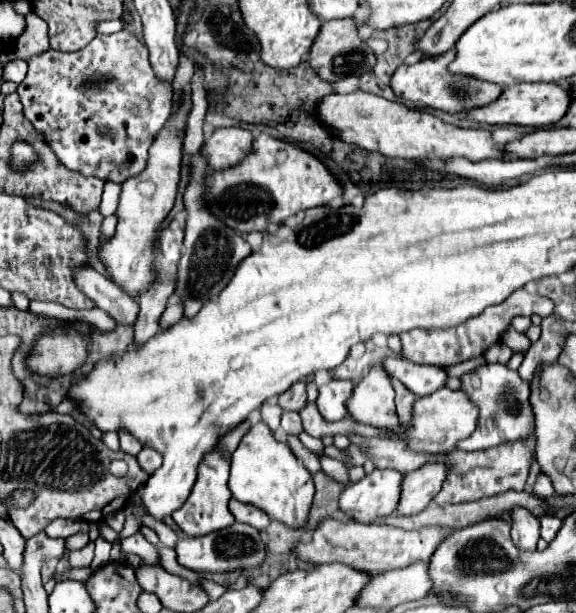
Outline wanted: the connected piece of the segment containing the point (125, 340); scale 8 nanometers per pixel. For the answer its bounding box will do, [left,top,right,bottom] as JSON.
[76,326,134,378]

